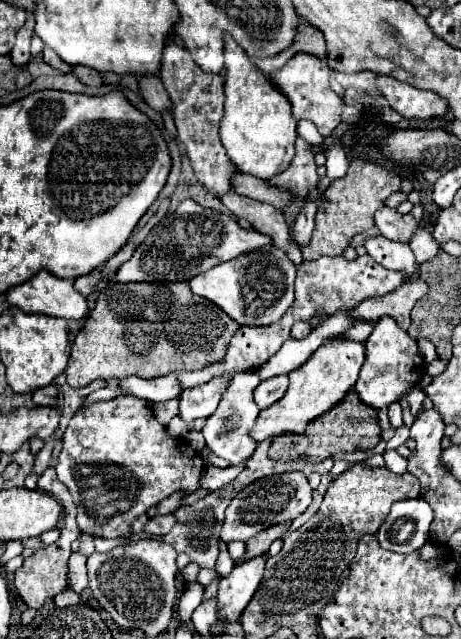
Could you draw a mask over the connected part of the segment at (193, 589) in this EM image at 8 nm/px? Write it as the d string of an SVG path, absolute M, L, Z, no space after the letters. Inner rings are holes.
M193 583L193 585L183 593L183 597L179 599L177 617L179 617L181 623L189 623L189 621L191 621L191 613L199 607L201 599L203 599L203 589L201 589L197 583Z

